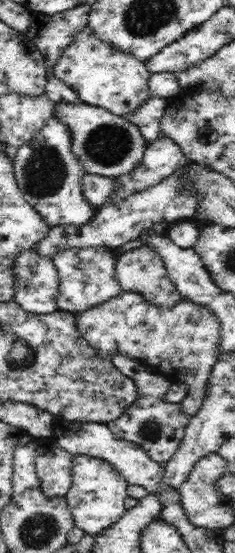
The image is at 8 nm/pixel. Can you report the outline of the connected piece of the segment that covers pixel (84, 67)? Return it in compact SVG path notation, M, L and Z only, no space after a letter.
M90 24L73 33L69 44L52 62L52 78L76 90L82 101L88 105L101 107L115 114L126 115L140 102L150 97L145 62L136 54L122 50L112 41L104 40L96 34Z

